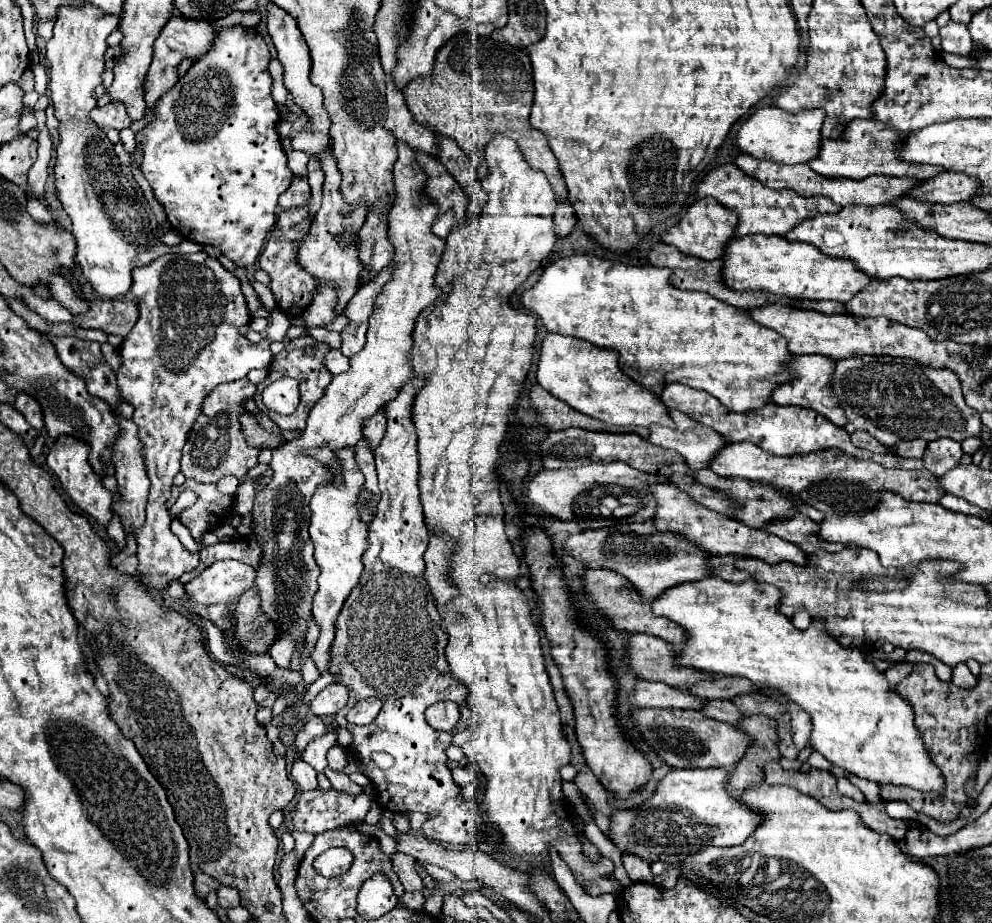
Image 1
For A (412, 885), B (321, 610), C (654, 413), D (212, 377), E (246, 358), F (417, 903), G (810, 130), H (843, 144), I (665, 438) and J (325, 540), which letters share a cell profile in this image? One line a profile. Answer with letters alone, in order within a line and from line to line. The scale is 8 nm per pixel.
A
B J
C
D E
F
G
H
I

